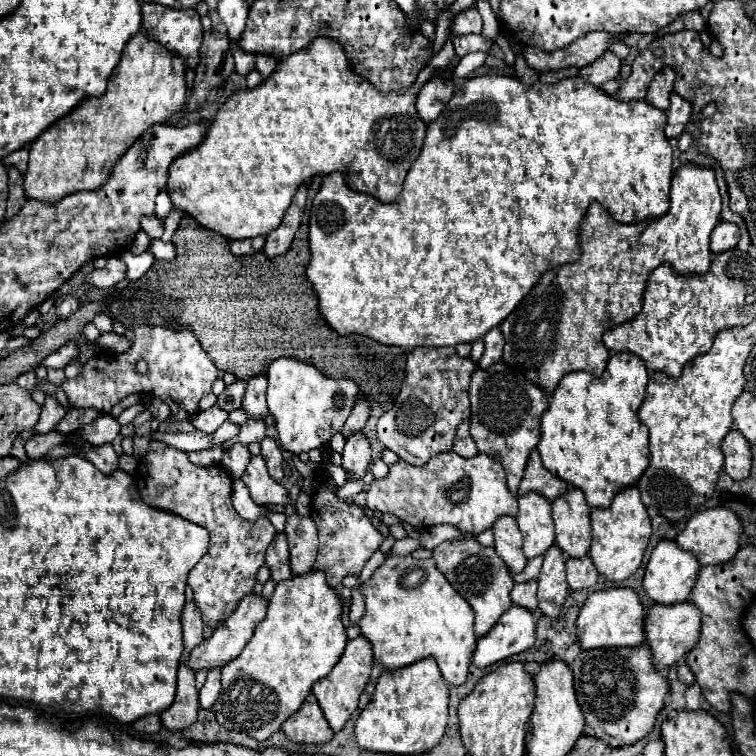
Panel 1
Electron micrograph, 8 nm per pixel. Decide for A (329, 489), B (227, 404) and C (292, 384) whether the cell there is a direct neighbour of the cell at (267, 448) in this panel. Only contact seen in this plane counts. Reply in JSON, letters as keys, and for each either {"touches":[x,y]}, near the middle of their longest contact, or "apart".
{"A":"apart","B":"apart","C":{"touches":[279,445]}}

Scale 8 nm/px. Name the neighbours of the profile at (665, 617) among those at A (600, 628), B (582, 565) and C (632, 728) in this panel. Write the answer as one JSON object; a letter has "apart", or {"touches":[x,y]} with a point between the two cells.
{"A":{"touches":[643,626]},"B":"apart","C":{"touches":[651,656]}}

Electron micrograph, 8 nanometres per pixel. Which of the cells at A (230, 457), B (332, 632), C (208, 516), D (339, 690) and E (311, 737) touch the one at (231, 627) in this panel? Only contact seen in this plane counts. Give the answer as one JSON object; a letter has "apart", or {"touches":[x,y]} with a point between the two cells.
{"A":"apart","B":{"touches":[250,636]},"C":{"touches":[234,609]},"D":"apart","E":"apart"}

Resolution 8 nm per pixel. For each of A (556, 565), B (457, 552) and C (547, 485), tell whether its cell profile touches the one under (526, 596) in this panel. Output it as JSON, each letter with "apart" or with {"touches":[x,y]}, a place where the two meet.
{"A":{"touches":[536,592]},"B":{"touches":[510,592]},"C":"apart"}

